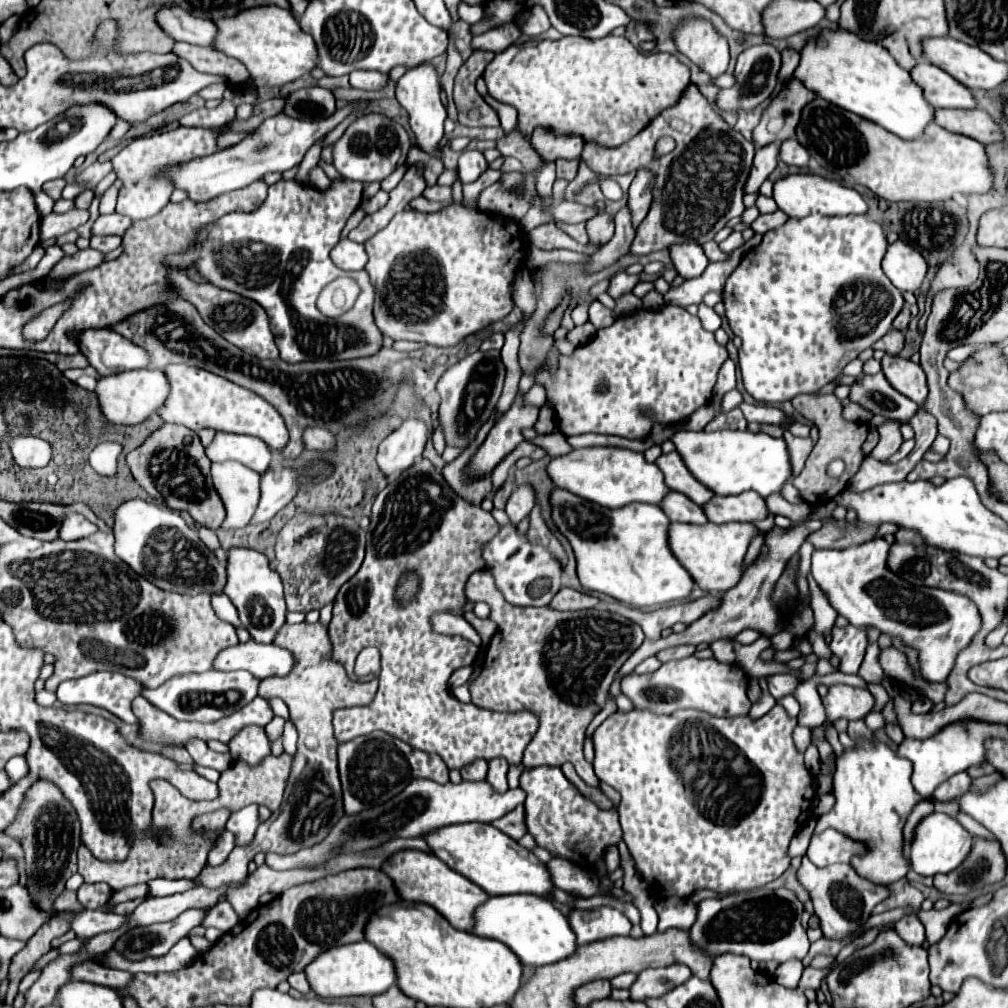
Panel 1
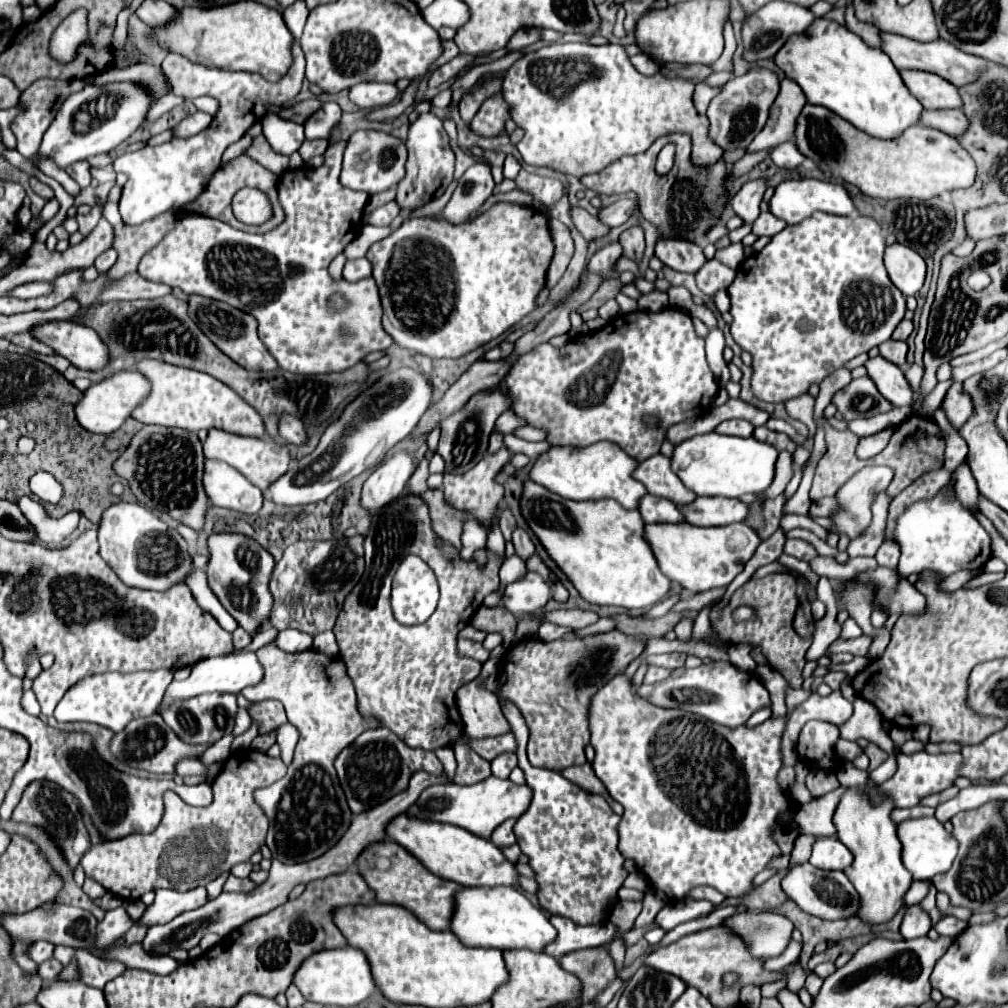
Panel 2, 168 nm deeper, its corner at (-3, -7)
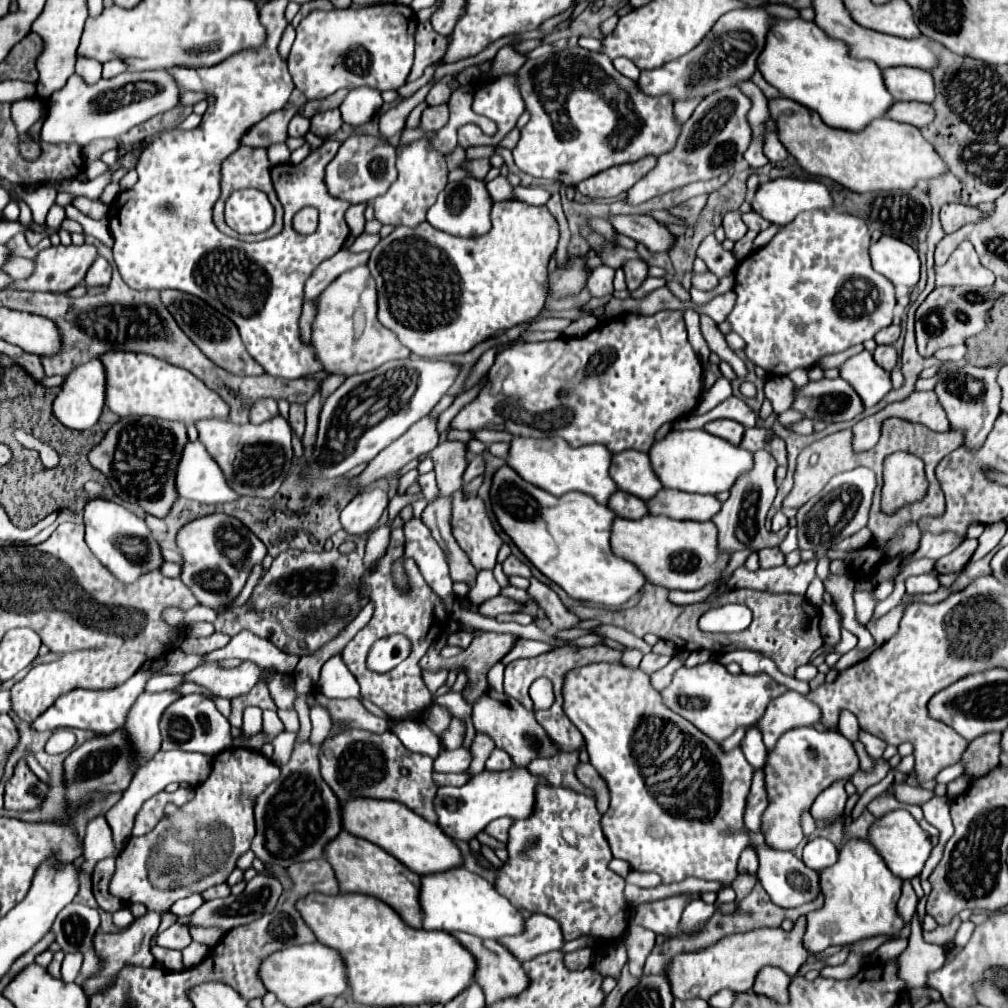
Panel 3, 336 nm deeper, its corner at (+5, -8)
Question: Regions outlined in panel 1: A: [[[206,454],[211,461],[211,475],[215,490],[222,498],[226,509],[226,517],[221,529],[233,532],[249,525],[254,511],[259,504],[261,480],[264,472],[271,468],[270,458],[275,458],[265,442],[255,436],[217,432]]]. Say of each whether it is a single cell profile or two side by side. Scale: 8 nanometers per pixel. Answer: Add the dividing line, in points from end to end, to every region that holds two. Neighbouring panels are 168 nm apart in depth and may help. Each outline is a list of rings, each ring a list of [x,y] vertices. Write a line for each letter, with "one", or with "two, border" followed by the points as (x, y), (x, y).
A: two, border (211, 463), (235, 460), (254, 469), (260, 475)

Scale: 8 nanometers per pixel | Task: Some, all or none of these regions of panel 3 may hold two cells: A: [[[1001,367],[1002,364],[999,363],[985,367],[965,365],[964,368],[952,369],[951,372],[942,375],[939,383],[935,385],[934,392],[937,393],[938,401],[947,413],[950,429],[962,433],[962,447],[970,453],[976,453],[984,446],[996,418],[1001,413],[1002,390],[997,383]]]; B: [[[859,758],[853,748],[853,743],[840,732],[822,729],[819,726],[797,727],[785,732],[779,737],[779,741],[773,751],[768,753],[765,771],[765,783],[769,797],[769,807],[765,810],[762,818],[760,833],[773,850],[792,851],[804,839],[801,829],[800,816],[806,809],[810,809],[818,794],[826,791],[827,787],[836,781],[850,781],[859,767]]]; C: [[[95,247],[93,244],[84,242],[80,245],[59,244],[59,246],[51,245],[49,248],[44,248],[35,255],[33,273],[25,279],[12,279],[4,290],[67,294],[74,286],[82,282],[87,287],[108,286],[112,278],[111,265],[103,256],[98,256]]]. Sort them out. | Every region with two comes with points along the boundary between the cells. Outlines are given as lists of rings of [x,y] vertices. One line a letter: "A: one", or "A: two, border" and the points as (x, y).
A: one
B: one
C: two, border (98, 256), (86, 270), (83, 281)

